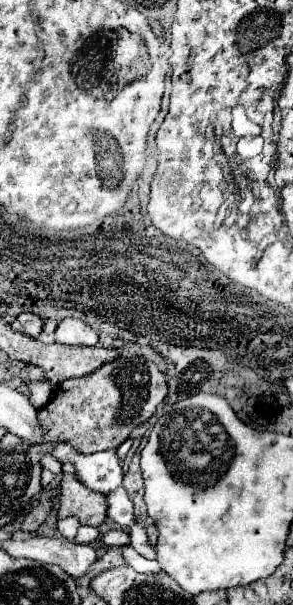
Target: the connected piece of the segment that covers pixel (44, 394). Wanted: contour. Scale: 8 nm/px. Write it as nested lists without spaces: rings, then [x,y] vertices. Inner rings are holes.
[[[46,379],[28,383],[28,399],[30,399],[30,403],[32,403],[36,409],[46,407],[46,403],[52,399],[52,391],[54,391],[54,387],[52,387],[52,383],[46,381]]]

